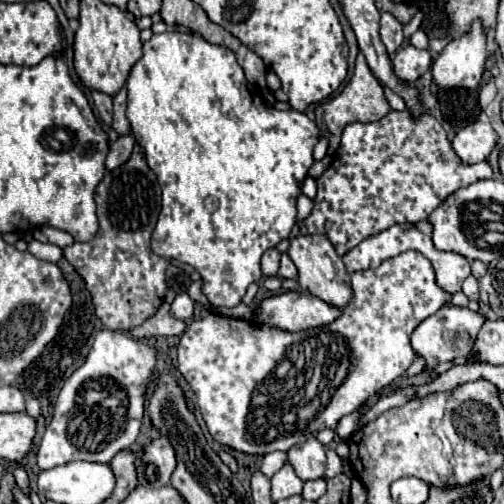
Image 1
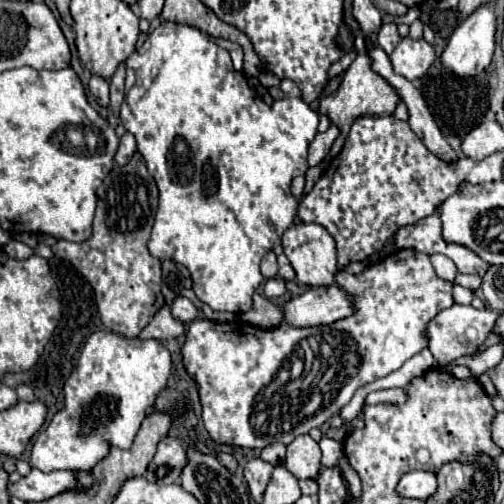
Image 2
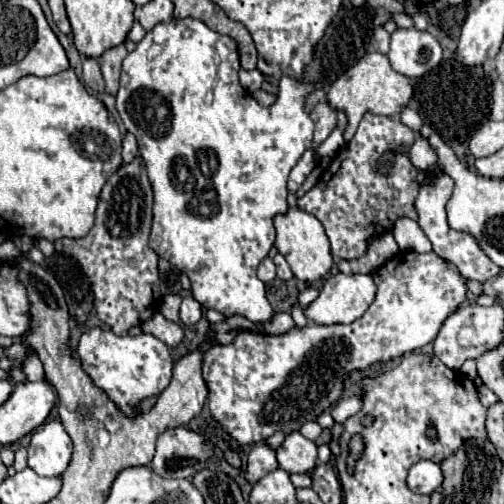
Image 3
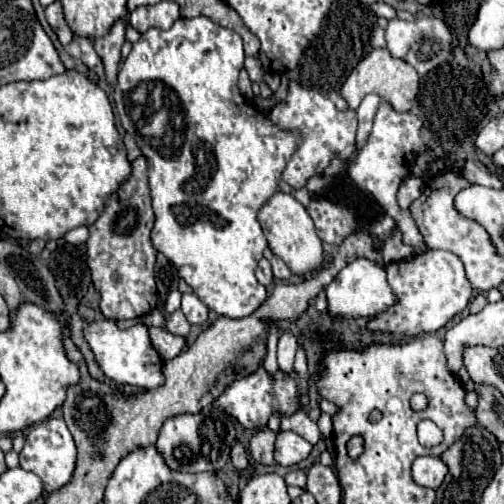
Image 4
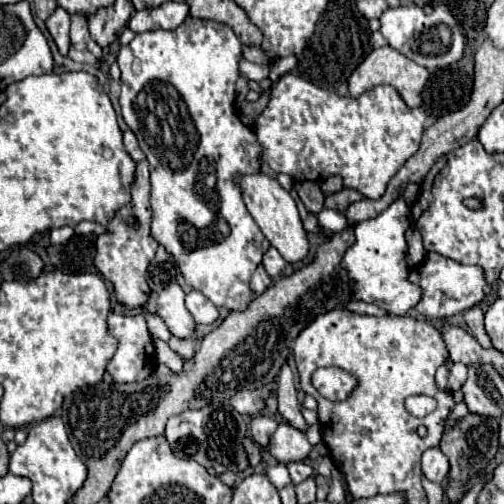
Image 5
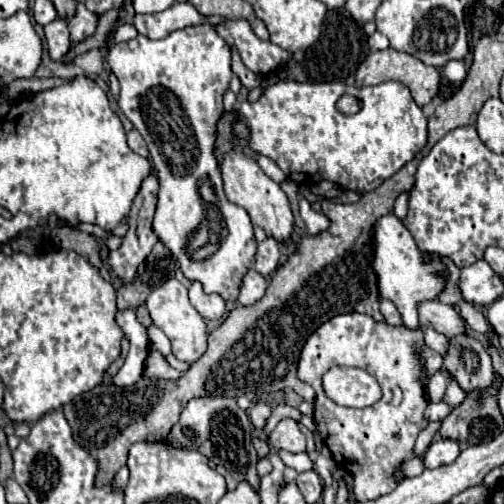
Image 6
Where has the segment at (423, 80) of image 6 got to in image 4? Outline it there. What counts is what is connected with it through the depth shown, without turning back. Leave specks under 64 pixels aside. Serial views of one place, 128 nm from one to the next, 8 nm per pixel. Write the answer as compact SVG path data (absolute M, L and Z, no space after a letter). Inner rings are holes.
M386 48L384 50L376 50L370 56L366 56L354 70L352 74L346 78L346 82L340 88L340 96L348 102L350 110L356 110L362 102L362 98L370 92L378 94L384 102L388 102L392 106L392 110L396 112L408 112L412 108L412 104L416 102L416 94L418 94L418 72L406 64L404 60L396 60L396 58L386 58Z

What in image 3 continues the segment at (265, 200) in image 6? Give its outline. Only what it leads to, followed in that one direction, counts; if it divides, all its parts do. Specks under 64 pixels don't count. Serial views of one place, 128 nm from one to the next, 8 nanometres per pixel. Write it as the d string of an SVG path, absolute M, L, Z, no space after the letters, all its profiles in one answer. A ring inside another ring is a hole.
M290 208L286 214L280 214L274 218L274 226L276 226L276 244L274 246L286 258L286 262L290 264L290 268L298 280L316 282L330 272L330 268L332 268L330 242L328 242L322 222L316 216L300 210L300 208Z

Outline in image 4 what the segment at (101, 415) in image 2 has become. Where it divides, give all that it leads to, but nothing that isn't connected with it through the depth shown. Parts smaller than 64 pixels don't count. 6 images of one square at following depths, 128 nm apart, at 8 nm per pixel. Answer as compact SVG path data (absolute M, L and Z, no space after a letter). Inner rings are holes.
M100 320L100 322L92 322L90 326L84 328L84 338L86 338L90 350L94 352L94 358L98 362L100 370L110 380L138 386L144 390L152 390L152 388L158 388L160 384L164 384L164 374L162 374L164 360L160 358L160 354L152 346L144 324L136 324L128 330L120 330L116 326L116 322ZM48 418L34 426L26 436L26 446L20 452L20 468L34 472L44 482L44 492L50 494L66 486L74 472L74 440L62 418Z

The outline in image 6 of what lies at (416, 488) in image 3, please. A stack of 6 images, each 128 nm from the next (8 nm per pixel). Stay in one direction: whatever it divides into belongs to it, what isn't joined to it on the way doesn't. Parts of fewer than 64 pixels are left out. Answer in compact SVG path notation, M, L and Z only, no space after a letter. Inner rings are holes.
M438 440L432 442L424 454L426 468L440 468L444 464L452 464L460 454L460 446L452 440Z

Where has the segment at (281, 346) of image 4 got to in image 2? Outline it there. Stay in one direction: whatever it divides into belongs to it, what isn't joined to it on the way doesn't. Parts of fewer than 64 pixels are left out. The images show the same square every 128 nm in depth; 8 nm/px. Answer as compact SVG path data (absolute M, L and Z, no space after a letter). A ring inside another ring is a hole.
M254 292L252 308L242 314L242 320L252 326L258 326L258 328L276 328L282 324L284 316L282 316L280 306L268 302L264 296Z

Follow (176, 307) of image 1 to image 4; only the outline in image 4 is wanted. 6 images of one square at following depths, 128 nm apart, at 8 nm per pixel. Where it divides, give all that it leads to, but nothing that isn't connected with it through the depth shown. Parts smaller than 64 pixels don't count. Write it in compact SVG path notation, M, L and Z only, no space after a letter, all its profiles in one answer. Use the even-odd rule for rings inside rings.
M182 294L182 312L190 324L202 324L208 318L208 308L196 294Z

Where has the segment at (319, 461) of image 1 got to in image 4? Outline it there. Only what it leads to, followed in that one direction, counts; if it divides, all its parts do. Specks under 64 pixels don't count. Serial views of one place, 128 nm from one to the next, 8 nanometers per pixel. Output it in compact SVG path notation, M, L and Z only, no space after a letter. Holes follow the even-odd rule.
M280 432L276 438L276 462L280 466L294 466L308 458L312 452L312 444L308 444L296 432Z

